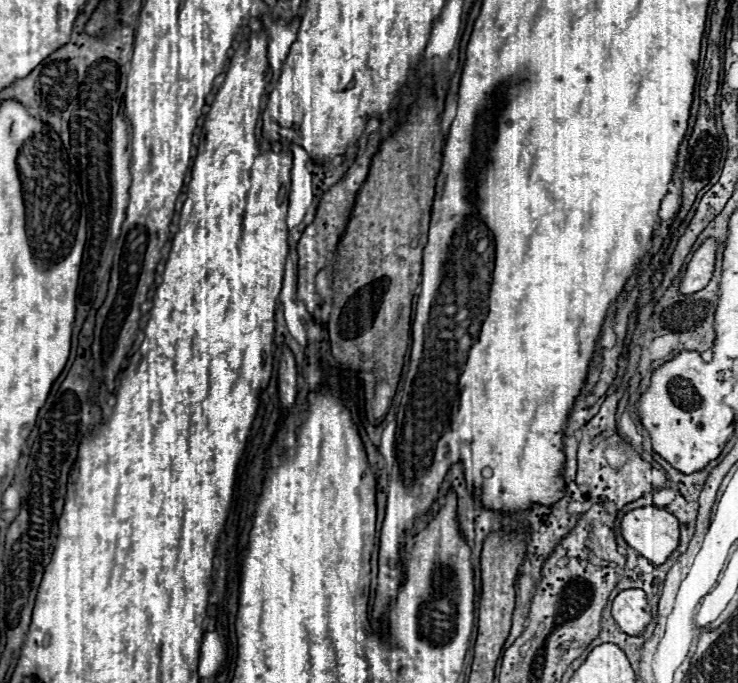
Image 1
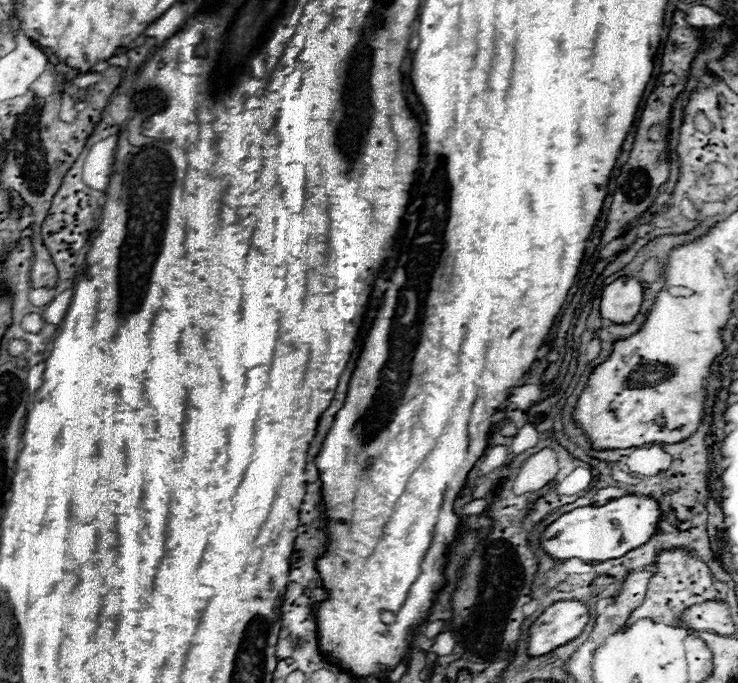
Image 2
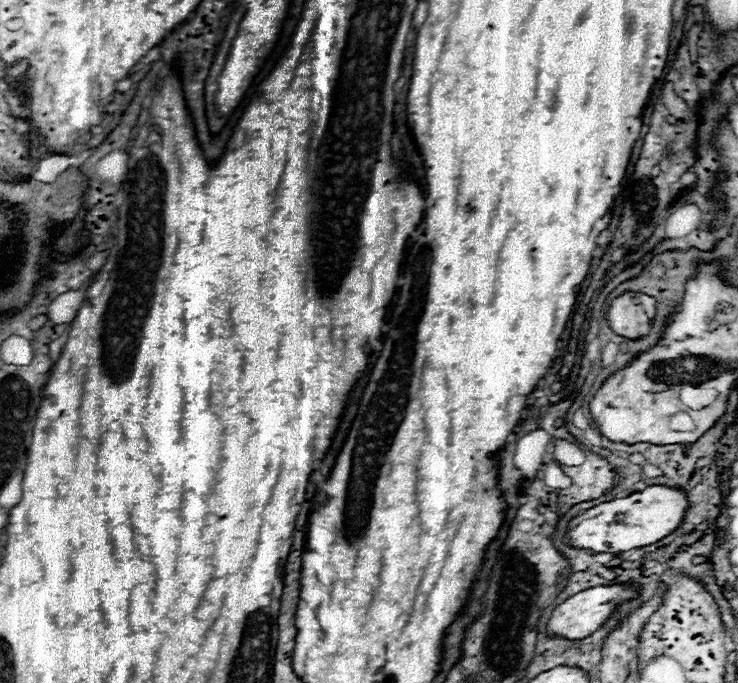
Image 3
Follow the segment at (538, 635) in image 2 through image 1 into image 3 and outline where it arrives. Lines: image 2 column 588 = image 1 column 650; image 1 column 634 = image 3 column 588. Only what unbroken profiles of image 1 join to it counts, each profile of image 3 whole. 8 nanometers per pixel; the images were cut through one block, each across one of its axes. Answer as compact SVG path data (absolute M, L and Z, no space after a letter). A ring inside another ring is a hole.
M596 586L596 588L582 590L552 610L552 614L546 622L546 634L548 636L562 636L566 640L582 640L608 620L608 616L616 608L616 604L620 604L628 598L634 598L634 596L636 596L634 590L628 586Z

